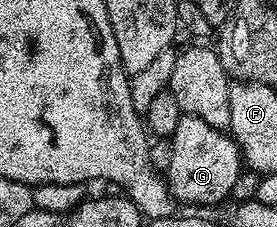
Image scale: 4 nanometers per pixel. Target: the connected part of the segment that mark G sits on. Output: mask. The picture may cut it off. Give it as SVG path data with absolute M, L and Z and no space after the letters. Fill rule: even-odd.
M181 113L178 128L174 128L170 141L172 151L170 152L170 168L166 171L166 181L177 203L189 202L192 206L216 206L220 201L225 201L242 171L240 145L231 134L206 124L206 120L198 116Z

